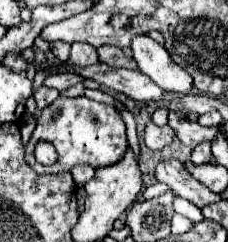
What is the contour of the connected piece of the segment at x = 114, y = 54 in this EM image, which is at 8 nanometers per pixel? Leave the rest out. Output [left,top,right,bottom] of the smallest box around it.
[97,45,137,69]

